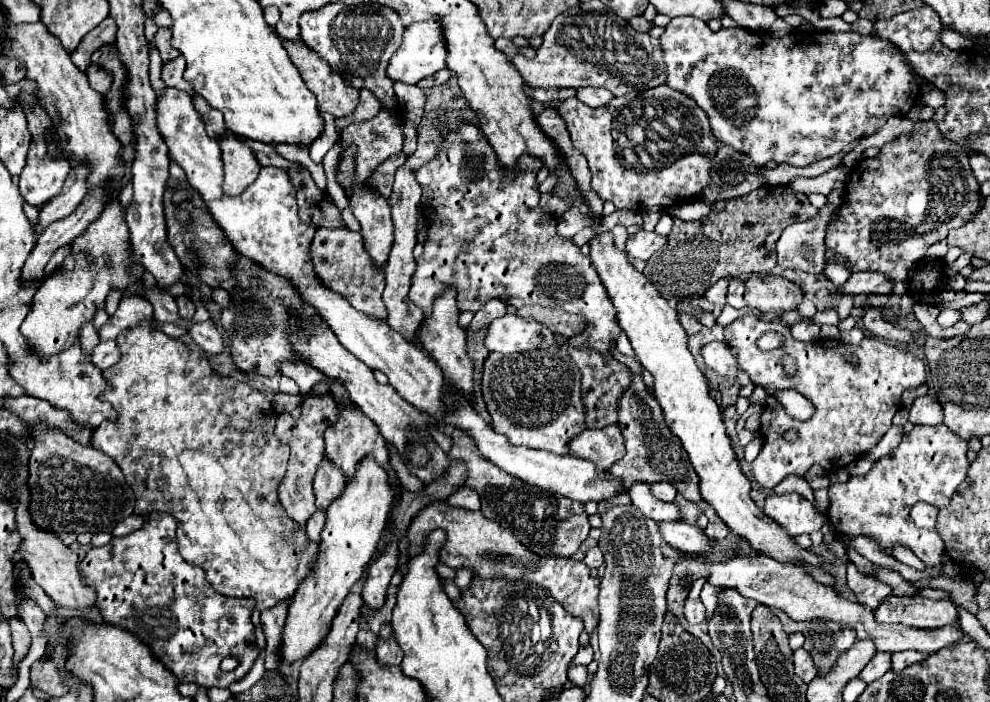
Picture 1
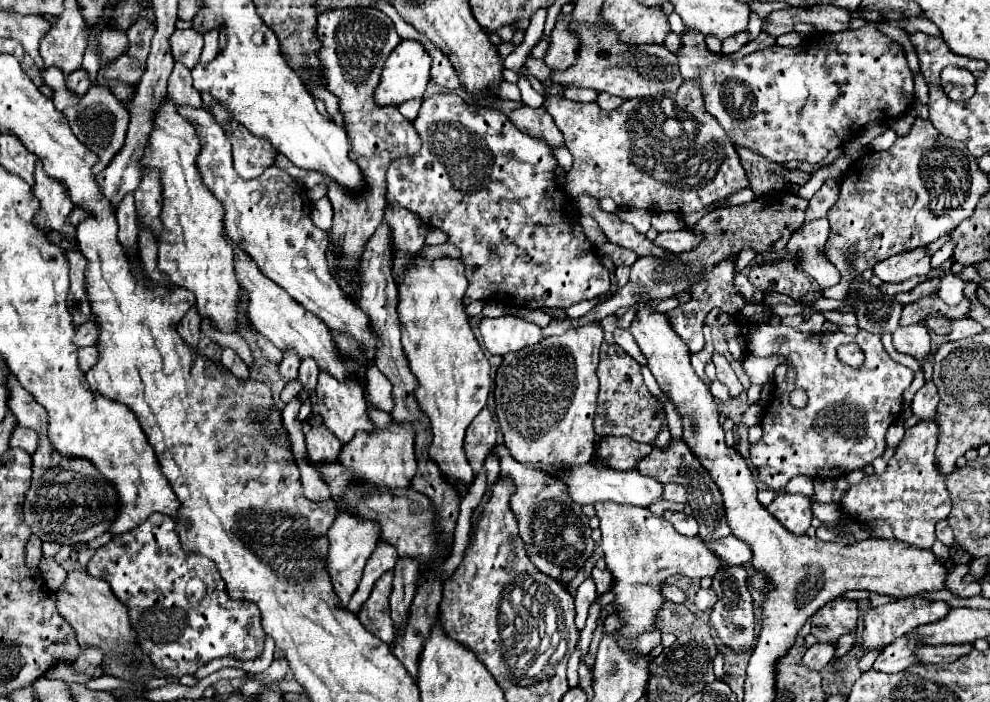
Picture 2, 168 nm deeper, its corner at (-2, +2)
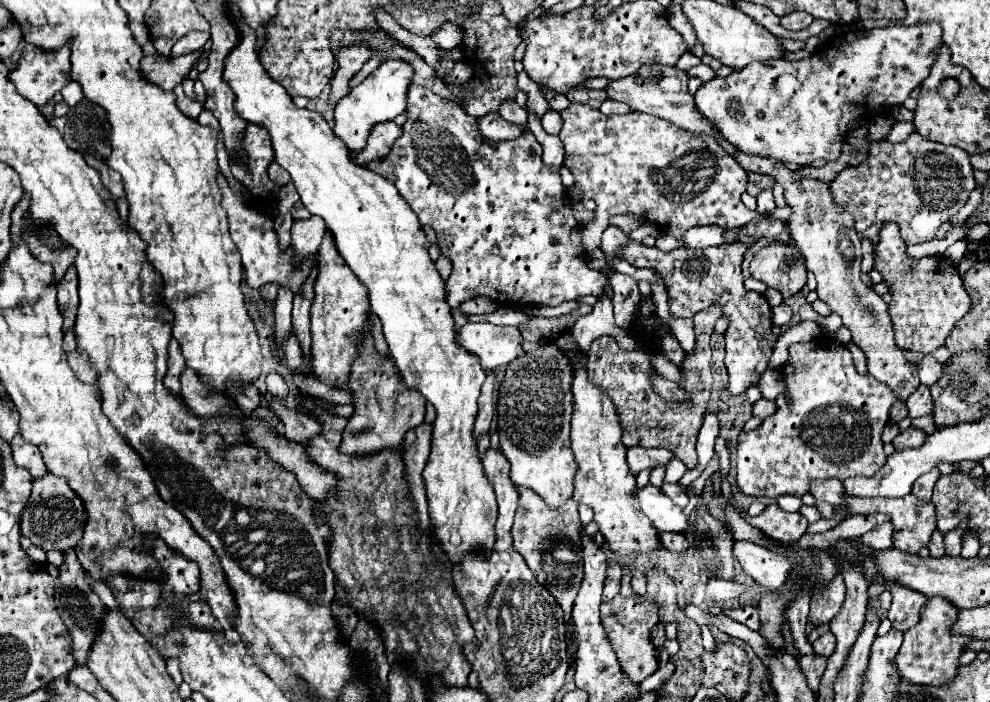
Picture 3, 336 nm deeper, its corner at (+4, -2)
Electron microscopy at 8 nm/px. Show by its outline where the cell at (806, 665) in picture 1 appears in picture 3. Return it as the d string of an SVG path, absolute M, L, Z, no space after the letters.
M831 632L823 634L819 640L813 642L813 648L819 656L831 656L831 652L835 650L835 636Z

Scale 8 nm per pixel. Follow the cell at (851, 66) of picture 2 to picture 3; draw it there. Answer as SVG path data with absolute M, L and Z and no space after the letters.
M921 22L921 24L891 24L885 28L873 28L863 32L865 36L841 36L833 38L809 60L773 60L765 64L751 64L739 72L729 74L727 78L713 78L695 92L697 108L717 124L719 132L731 140L733 146L747 154L769 156L781 162L811 164L815 160L827 160L831 152L839 152L841 144L847 138L849 124L873 118L887 112L891 106L903 104L909 94L929 76L931 64L943 46L939 22Z

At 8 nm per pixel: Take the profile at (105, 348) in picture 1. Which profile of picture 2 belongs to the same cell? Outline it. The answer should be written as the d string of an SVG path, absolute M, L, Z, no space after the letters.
M95 346L79 348L79 364L85 372L89 372L89 368L93 368L93 364L97 364L97 348Z

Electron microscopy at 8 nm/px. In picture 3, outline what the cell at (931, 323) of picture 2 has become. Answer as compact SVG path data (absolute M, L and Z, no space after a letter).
M883 224L879 230L879 244L875 246L875 270L883 274L891 292L889 312L895 332L895 342L901 350L913 350L931 354L943 346L947 334L961 320L971 306L967 292L963 290L957 268L945 256L925 256L923 260L911 260L907 246L899 234L897 224Z

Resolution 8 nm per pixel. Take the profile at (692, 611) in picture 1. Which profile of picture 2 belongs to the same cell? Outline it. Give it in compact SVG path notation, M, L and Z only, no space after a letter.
M709 588L709 590L697 590L695 594L695 606L701 610L701 612L709 612L713 608L713 604L717 602L717 596L715 592Z

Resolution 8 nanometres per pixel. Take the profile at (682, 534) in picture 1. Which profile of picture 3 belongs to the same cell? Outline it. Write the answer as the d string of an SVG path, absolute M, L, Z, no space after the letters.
M737 540L733 544L733 554L741 562L743 570L765 590L781 588L789 576L791 562L775 550Z

